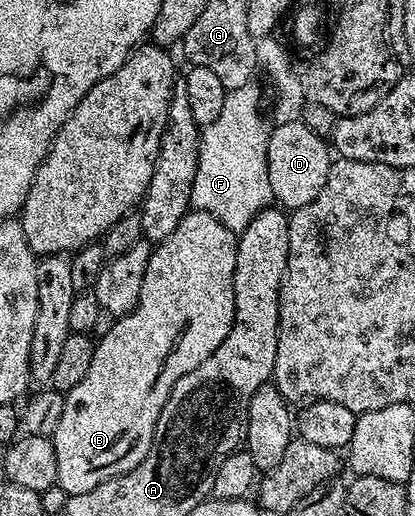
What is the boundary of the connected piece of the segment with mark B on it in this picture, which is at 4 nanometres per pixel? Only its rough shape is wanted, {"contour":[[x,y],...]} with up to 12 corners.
{"contour":[[192,209],[96,341],[53,441],[68,496],[128,474],[233,328],[237,235]]}

